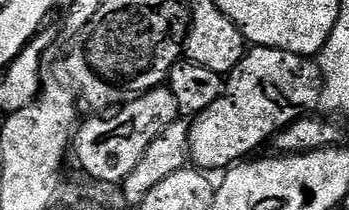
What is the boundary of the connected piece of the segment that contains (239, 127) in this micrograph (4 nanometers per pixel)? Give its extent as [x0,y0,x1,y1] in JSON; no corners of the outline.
[190,46,323,172]

